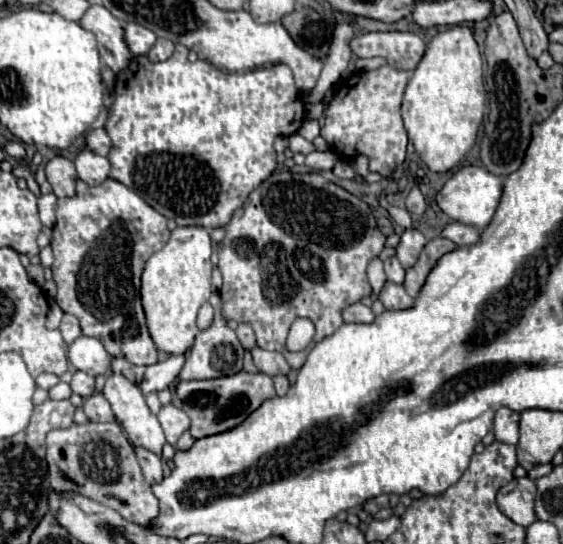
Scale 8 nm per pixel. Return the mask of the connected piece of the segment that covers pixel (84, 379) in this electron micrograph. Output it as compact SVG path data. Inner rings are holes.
M75 372L71 380L71 390L83 398L91 396L95 392L95 378L85 372Z

